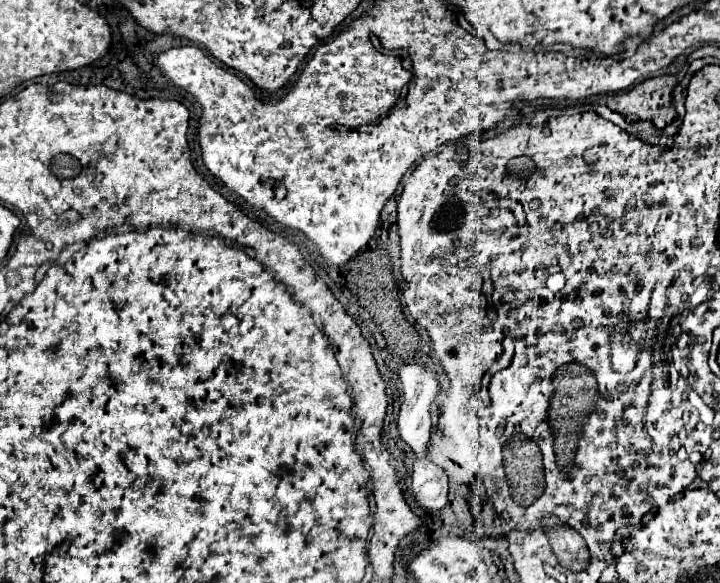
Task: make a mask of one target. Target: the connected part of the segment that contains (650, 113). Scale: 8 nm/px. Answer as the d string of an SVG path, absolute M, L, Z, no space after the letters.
M681 71L677 75L650 77L626 93L602 97L602 105L610 107L612 111L624 113L628 121L646 119L662 129L676 117L676 111L670 107L670 93L685 74Z

